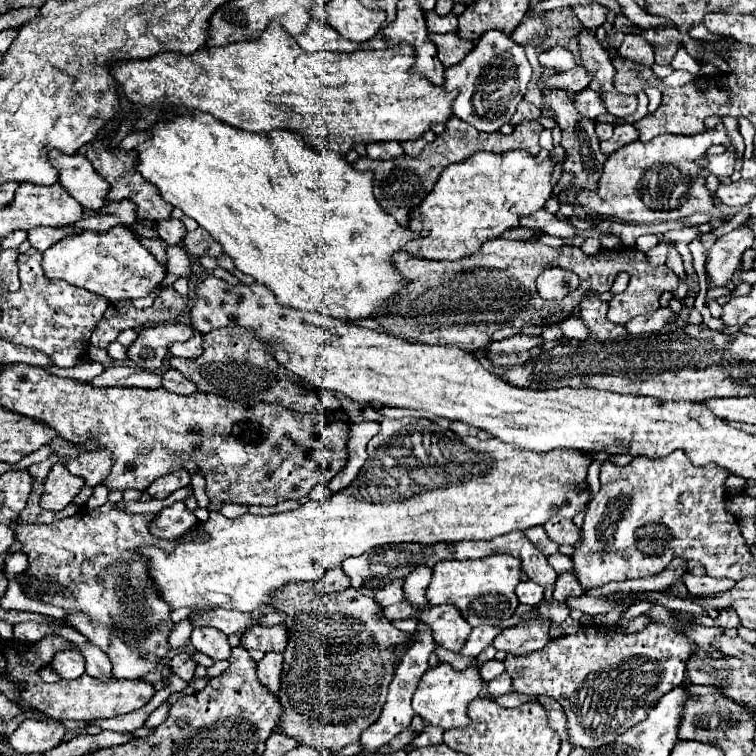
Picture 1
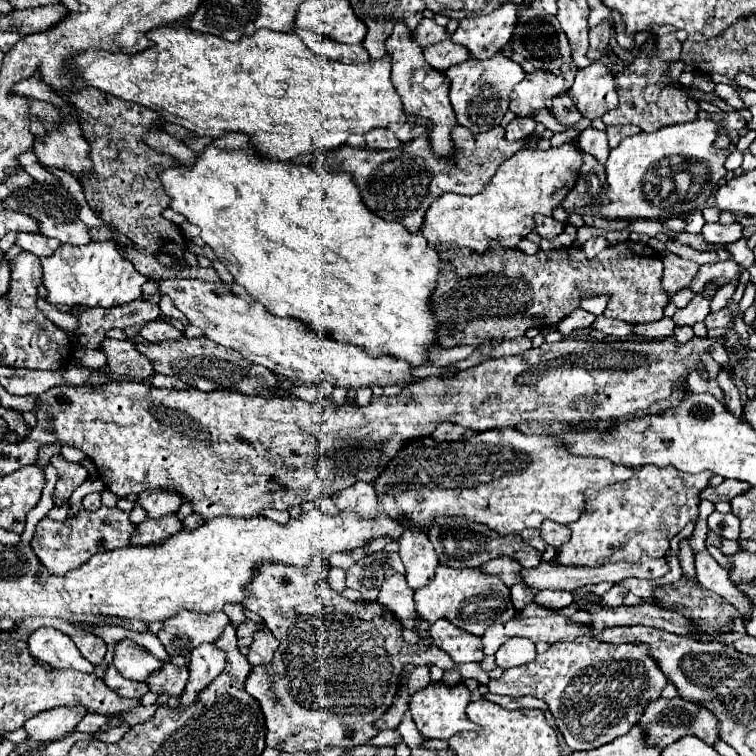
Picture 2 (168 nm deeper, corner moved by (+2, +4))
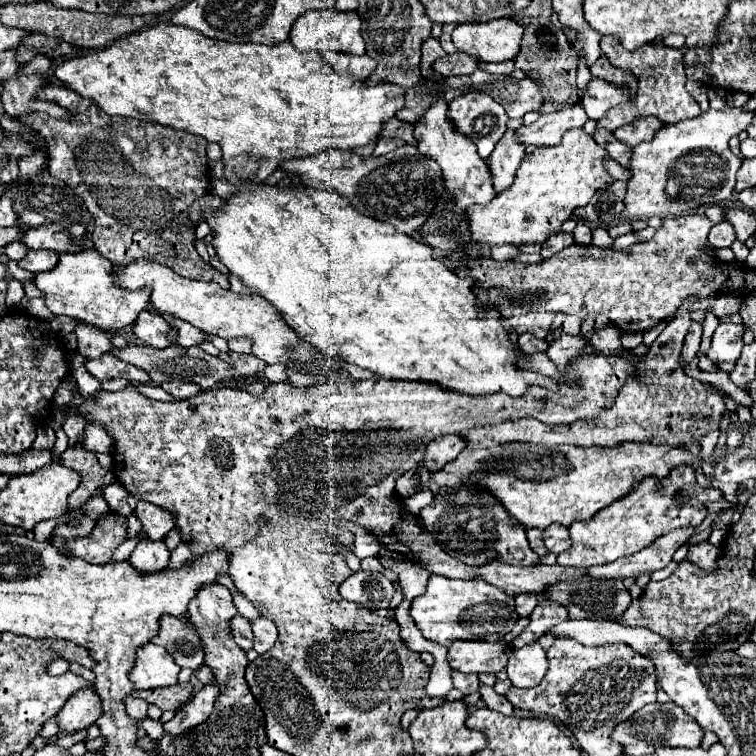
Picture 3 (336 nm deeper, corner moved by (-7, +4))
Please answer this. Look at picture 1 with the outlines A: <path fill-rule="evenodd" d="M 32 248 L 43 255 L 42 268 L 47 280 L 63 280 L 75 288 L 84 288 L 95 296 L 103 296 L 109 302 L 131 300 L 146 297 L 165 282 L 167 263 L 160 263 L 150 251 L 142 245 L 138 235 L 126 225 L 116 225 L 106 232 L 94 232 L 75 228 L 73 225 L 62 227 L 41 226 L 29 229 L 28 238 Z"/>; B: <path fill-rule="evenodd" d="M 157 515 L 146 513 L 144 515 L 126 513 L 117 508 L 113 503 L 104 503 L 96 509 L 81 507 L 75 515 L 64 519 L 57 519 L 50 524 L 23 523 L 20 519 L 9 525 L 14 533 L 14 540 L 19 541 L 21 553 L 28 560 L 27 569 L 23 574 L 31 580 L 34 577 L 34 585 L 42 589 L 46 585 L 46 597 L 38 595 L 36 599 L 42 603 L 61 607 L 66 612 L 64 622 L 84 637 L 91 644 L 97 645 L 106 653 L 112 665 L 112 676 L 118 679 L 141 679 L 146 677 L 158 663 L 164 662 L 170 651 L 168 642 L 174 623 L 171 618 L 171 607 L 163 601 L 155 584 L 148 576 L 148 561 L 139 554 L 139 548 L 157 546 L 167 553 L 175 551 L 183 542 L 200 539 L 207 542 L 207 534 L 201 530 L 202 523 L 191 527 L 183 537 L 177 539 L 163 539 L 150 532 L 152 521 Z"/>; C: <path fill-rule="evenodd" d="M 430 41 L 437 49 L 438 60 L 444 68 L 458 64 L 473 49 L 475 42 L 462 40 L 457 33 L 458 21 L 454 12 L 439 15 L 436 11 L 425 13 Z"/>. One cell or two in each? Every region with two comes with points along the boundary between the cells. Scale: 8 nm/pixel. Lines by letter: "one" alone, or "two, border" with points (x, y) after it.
A: two, border (83, 231), (64, 236), (42, 252)
B: one
C: two, border (429, 32), (443, 33), (456, 32)

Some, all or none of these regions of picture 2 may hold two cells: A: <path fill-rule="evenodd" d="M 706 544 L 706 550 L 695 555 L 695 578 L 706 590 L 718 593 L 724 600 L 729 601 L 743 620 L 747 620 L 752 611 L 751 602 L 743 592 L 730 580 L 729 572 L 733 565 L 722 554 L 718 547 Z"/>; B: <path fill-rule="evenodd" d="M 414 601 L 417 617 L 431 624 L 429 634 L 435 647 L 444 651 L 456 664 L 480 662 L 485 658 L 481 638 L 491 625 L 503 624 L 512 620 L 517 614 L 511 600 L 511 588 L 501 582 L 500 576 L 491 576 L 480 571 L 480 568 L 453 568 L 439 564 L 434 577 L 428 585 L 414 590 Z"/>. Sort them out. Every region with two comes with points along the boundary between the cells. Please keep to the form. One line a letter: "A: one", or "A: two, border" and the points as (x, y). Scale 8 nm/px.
A: two, border (707, 549), (709, 554), (728, 572)
B: two, border (431, 624), (444, 617), (455, 626), (481, 637)

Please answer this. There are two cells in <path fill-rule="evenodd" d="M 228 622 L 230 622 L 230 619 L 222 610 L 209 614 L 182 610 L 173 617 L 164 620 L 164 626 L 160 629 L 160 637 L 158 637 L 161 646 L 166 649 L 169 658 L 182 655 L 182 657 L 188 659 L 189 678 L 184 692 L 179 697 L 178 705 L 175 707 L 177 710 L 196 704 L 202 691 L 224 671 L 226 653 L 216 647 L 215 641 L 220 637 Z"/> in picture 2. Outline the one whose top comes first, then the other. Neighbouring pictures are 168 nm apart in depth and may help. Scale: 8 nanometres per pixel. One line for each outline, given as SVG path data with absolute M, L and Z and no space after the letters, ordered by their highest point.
M182 610L164 620L158 639L169 658L182 655L188 659L196 646L215 643L228 622L230 619L222 610L209 614Z
M215 643L196 646L189 654L187 663L189 678L175 708L181 710L196 704L202 691L222 674L225 665L226 653L216 647Z

